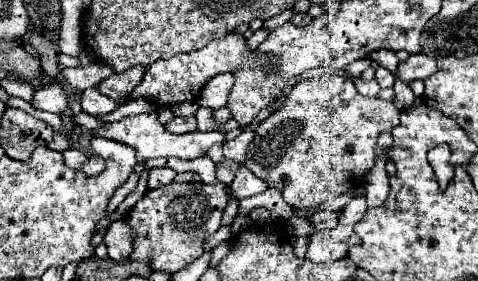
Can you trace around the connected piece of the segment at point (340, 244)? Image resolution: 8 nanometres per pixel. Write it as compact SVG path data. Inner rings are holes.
M336 224L330 230L320 230L310 236L306 258L316 264L328 260L340 260L346 256L348 248L356 244L360 244L360 238L354 232L354 228Z

